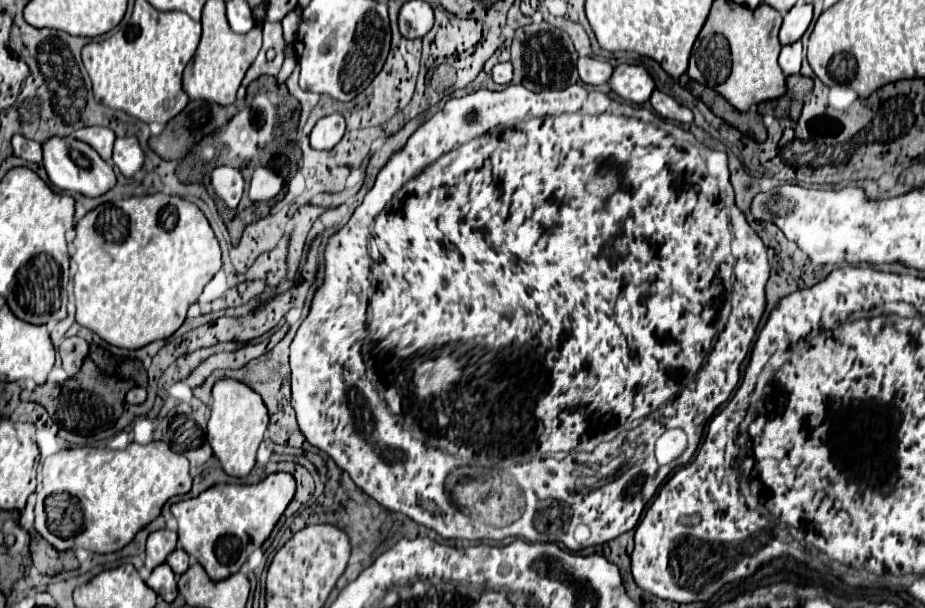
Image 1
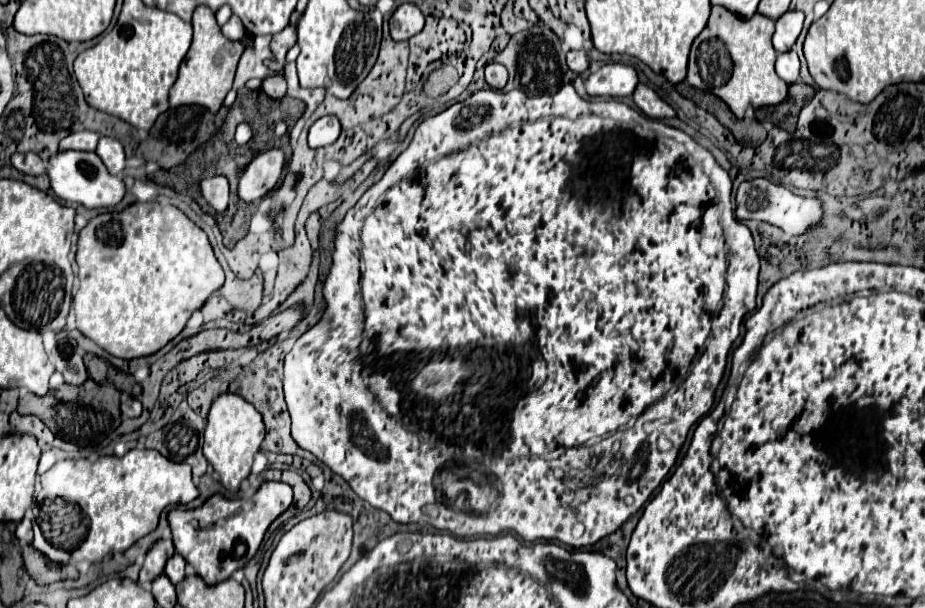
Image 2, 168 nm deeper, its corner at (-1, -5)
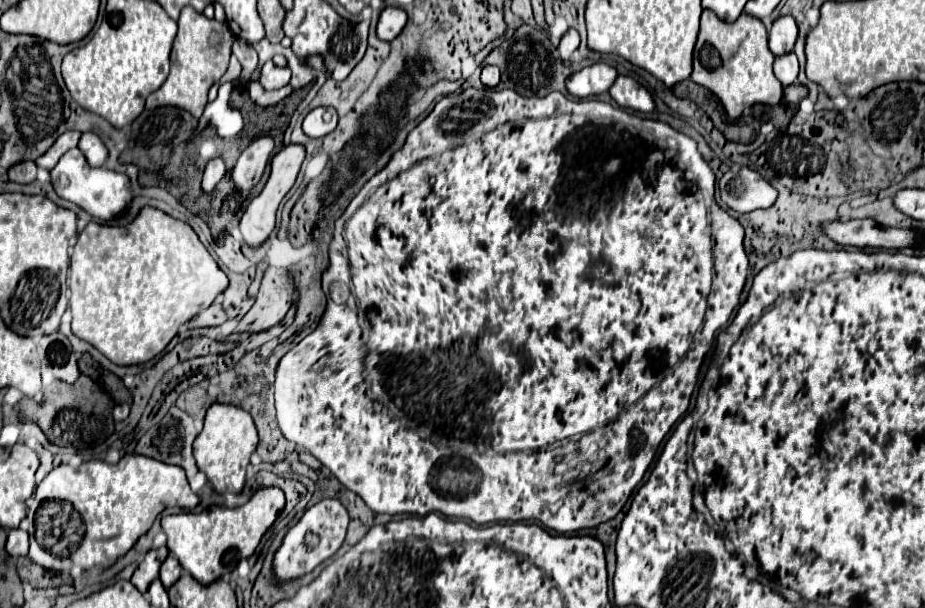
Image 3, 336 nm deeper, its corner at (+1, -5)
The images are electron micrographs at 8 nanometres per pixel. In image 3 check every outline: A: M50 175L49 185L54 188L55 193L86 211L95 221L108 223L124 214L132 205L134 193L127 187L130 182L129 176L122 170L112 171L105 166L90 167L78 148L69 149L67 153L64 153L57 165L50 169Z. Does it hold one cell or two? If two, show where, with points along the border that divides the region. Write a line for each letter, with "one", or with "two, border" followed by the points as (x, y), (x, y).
A: one

